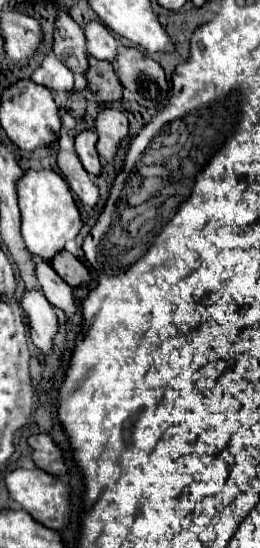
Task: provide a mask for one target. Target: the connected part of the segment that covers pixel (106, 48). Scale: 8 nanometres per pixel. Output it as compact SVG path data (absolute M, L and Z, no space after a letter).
M87 22L83 32L87 40L87 50L91 56L95 56L97 60L109 60L109 62L115 60L117 42L101 22Z

